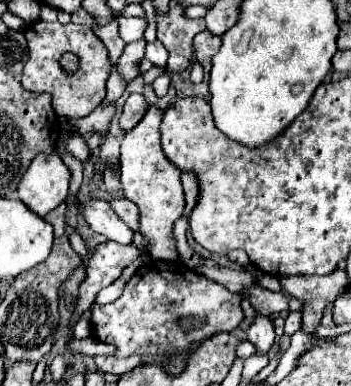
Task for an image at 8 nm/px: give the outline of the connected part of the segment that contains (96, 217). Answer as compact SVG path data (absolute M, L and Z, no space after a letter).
M87 199L85 203L79 203L79 215L93 231L103 233L111 241L121 245L129 245L133 241L133 231L113 213L109 203L103 199Z

